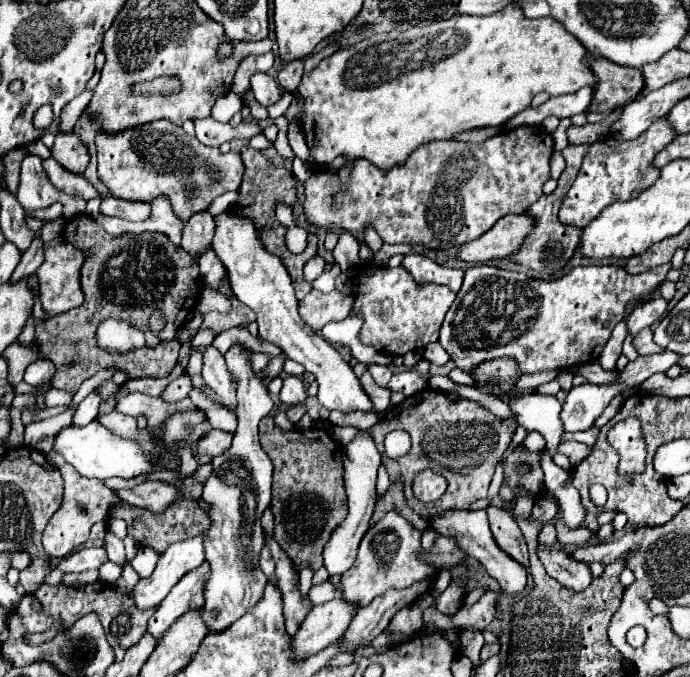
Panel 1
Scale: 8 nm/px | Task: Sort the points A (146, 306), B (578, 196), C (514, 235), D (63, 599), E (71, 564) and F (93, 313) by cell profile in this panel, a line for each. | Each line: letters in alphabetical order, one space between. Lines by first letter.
A F
B
C
D
E

